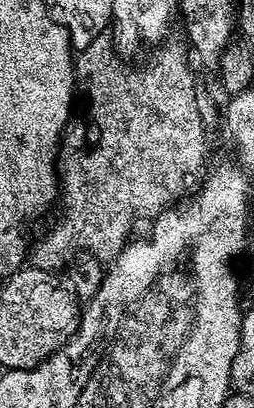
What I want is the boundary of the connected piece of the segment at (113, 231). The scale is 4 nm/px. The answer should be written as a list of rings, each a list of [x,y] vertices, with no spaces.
[[[106,36],[92,40],[88,48],[77,51],[74,60],[74,104],[70,121],[62,132],[56,163],[61,175],[60,202],[70,206],[70,210],[66,206],[57,207],[58,219],[51,224],[50,231],[39,240],[38,246],[29,247],[29,265],[62,272],[77,254],[91,254],[103,264],[113,262],[131,241],[137,222],[149,223],[183,201],[191,193],[190,185],[203,177],[207,169],[208,122],[203,118],[202,106],[198,102],[198,86],[190,71],[187,43],[181,37],[169,38],[157,47],[159,50],[143,66],[129,66],[126,63],[129,61],[124,60]]]

